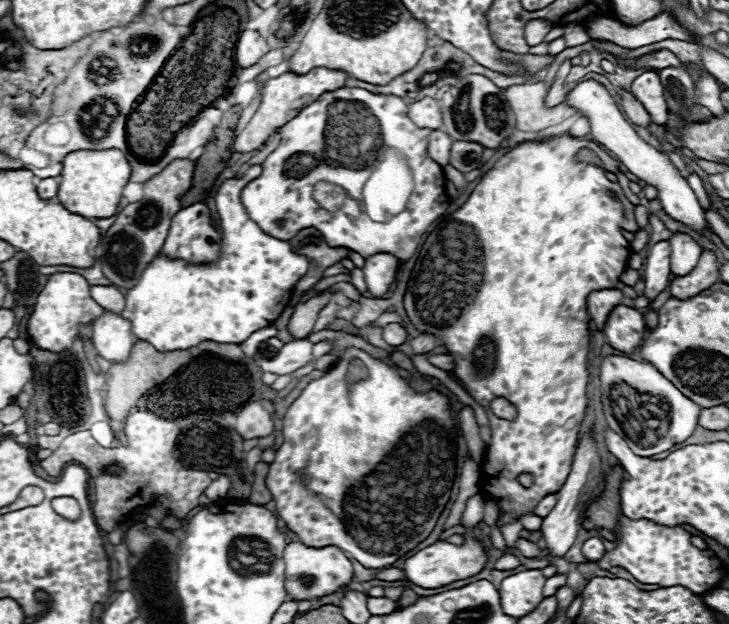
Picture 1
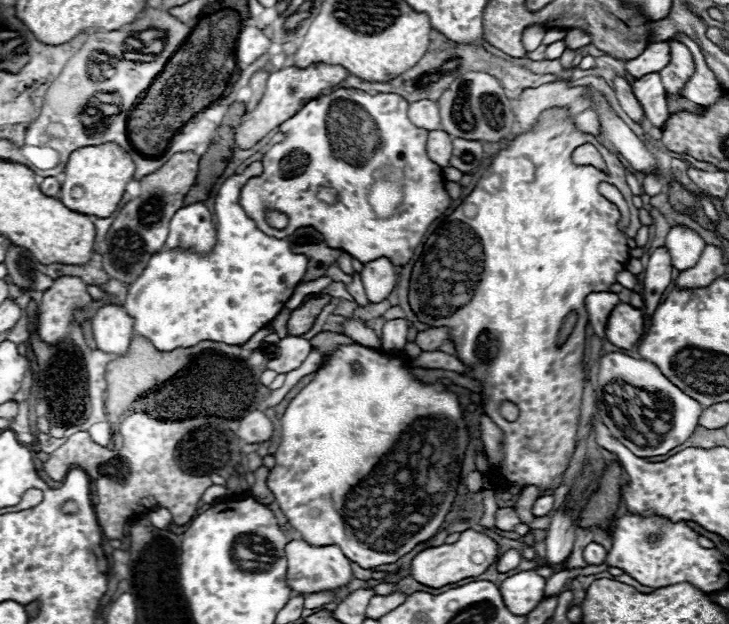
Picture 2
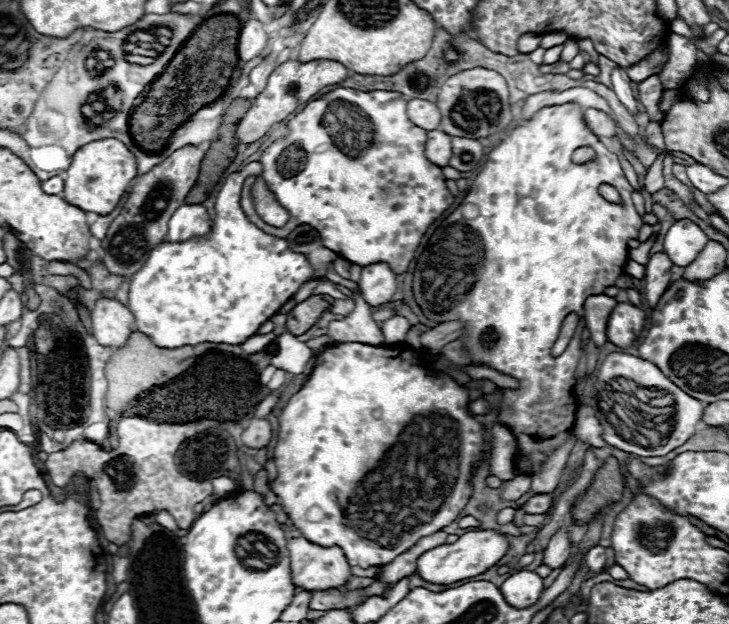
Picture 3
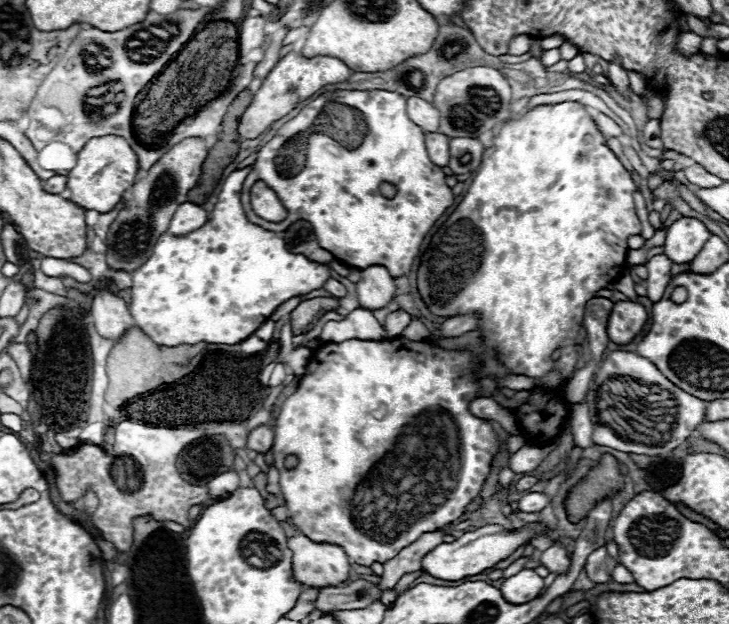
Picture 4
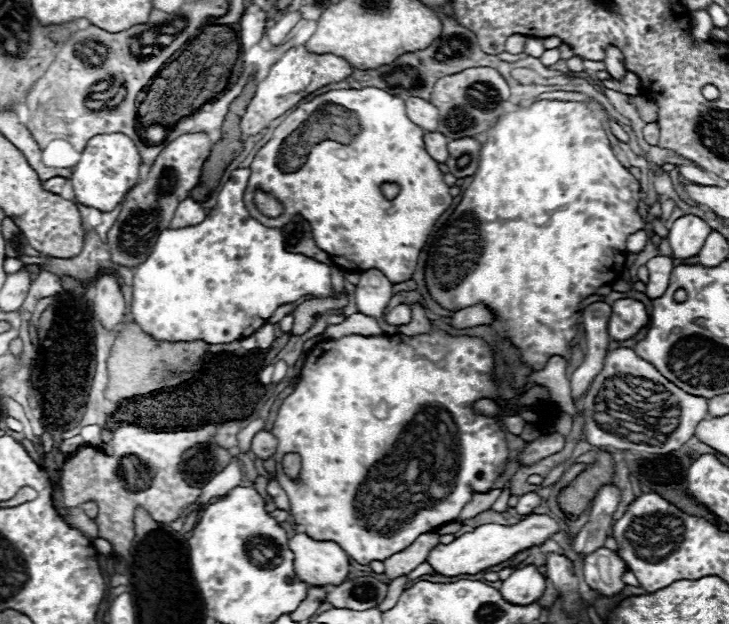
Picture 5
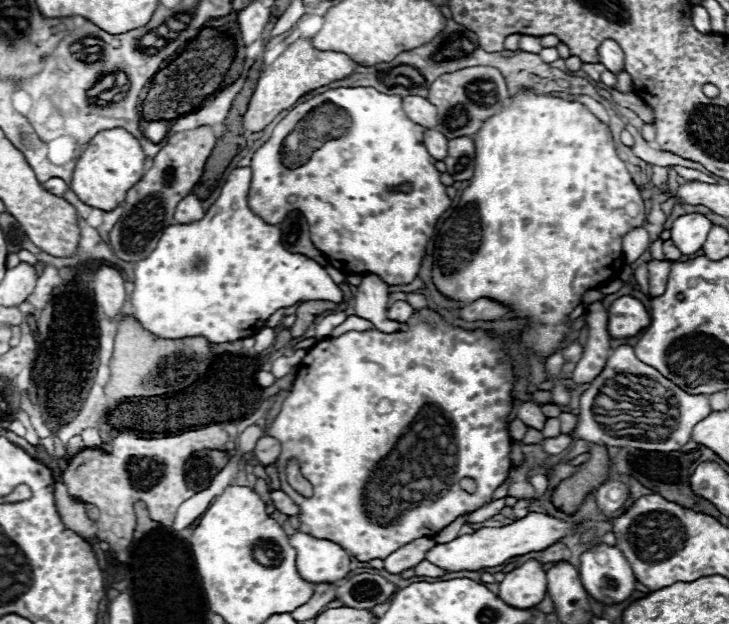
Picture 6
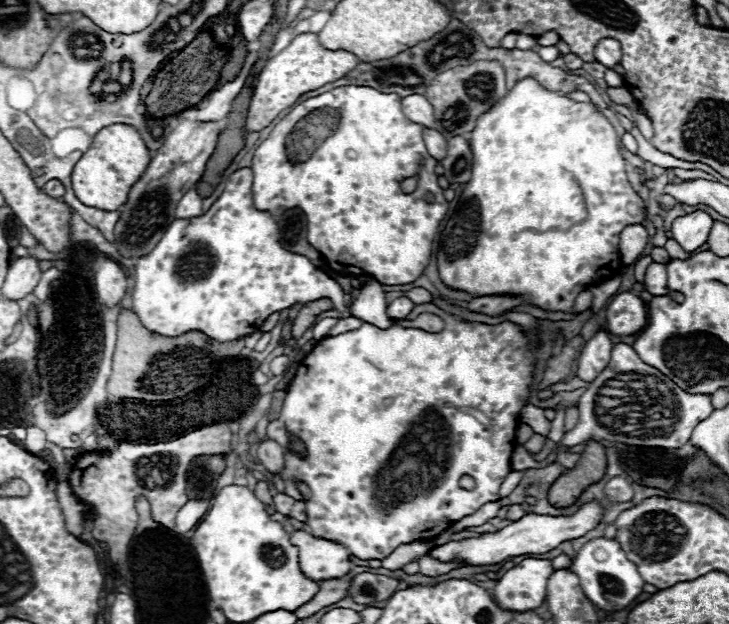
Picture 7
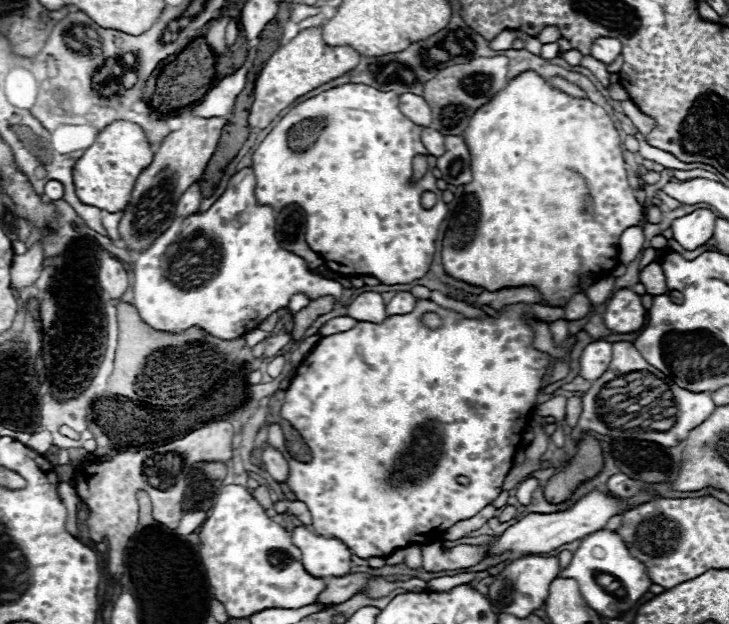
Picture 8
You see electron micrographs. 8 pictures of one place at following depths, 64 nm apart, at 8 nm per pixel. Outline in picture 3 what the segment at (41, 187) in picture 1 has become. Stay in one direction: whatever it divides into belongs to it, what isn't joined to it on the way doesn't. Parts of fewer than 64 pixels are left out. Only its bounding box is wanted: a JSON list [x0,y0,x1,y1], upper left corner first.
[42,176,64,194]

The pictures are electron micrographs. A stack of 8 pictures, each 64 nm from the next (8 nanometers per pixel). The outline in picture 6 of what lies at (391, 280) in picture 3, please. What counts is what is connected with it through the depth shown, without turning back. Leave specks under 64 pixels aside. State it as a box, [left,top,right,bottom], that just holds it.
[354,274,404,332]

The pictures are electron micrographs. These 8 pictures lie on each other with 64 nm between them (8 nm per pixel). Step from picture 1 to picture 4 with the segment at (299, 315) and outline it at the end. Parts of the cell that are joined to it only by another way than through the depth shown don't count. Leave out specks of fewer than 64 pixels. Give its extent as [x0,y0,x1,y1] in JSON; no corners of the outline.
[290,296,338,336]

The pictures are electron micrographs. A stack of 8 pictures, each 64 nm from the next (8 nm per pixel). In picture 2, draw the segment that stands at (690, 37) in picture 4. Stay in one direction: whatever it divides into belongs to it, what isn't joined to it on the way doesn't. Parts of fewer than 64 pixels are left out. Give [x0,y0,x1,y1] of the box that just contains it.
[660,38,695,94]

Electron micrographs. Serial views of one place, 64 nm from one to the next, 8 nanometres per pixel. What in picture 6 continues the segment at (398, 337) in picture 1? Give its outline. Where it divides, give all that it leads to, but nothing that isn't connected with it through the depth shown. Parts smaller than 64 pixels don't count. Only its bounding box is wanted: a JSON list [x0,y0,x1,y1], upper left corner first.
[388,302,412,322]

